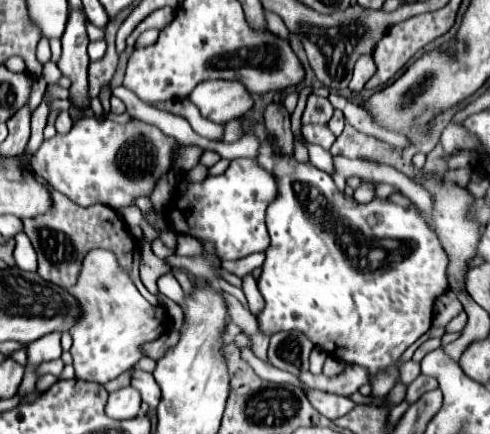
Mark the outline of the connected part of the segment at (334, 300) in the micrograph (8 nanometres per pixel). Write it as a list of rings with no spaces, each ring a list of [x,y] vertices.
[[[256,126],[254,132],[262,140],[258,164],[264,166],[268,172],[272,172],[274,178],[278,178],[276,182],[278,182],[278,192],[280,192],[278,198],[268,206],[268,212],[266,212],[266,226],[268,226],[272,242],[270,242],[270,248],[266,250],[266,262],[262,266],[262,276],[258,280],[258,288],[260,288],[260,292],[262,292],[264,300],[266,300],[266,308],[258,316],[260,328],[268,336],[272,336],[278,330],[300,330],[306,336],[310,336],[310,340],[316,346],[320,346],[322,350],[326,350],[332,358],[342,360],[342,362],[360,364],[360,366],[368,368],[372,376],[376,376],[376,372],[382,370],[382,368],[398,364],[402,352],[430,330],[434,300],[440,294],[444,294],[446,288],[448,288],[448,284],[446,284],[446,264],[448,264],[448,260],[446,260],[446,254],[442,252],[442,246],[440,246],[434,230],[426,224],[426,220],[424,220],[422,212],[418,210],[418,206],[412,204],[404,194],[396,192],[396,194],[392,194],[388,198],[374,198],[374,202],[370,202],[370,204],[356,204],[356,200],[352,196],[346,196],[344,192],[340,192],[336,188],[336,184],[334,184],[334,180],[332,180],[332,176],[328,172],[318,170],[310,162],[300,164],[298,160],[294,160],[290,156],[276,156],[274,150],[266,144],[266,130],[264,130],[264,126]]]

